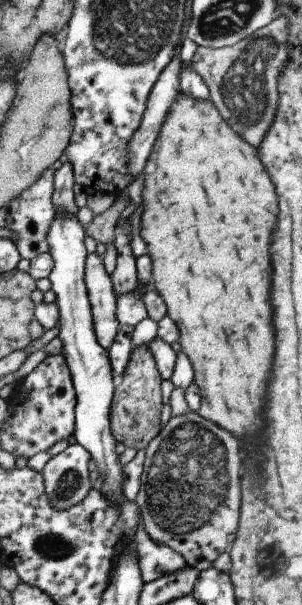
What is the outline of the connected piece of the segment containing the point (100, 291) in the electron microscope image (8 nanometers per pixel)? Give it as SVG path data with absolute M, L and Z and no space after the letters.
M95 252L87 257L85 281L93 304L97 337L108 351L117 339L122 324L117 315L118 296L114 288L113 278L106 272L102 257Z

